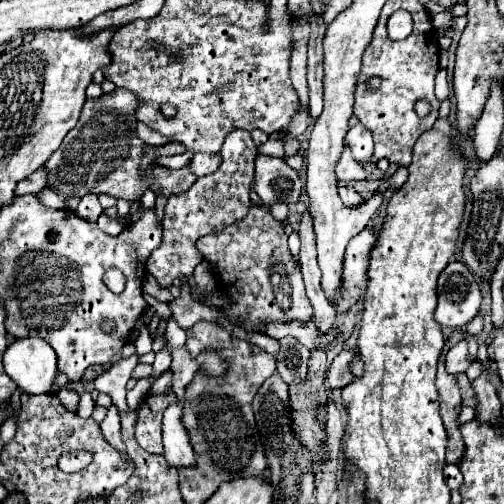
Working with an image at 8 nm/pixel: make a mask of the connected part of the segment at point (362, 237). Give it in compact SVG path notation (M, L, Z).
M364 228L358 236L354 236L346 248L344 256L344 296L336 300L338 312L348 310L352 304L356 304L368 288L368 260L370 250L376 246L380 236L380 228Z

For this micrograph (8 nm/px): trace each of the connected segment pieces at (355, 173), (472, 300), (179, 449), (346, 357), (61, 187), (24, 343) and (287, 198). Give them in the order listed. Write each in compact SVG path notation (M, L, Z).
M344 146L344 152L336 164L336 176L338 180L364 180L366 178L366 170L360 162L356 162L350 154L350 148Z
M452 260L438 276L438 306L436 322L444 328L462 330L480 310L480 288L470 270Z
M170 406L164 412L164 456L170 466L194 466L194 452L182 426L182 406Z
M342 350L330 364L326 380L330 384L330 388L342 388L344 384L348 384L348 380L352 380L352 372L348 370L348 364L352 360L352 356L356 354L356 350Z
M116 88L110 94L102 94L100 98L86 100L82 116L72 128L60 148L48 158L46 172L48 184L62 200L66 198L82 198L84 194L112 194L114 198L134 200L136 196L144 194L146 188L152 188L156 194L172 196L188 190L196 176L188 172L188 168L170 170L152 162L152 168L146 172L146 180L138 178L138 164L144 152L144 142L136 136L136 98L122 88Z
M18 338L4 352L6 374L26 392L44 394L54 390L58 358L46 340Z
M258 154L254 192L266 206L272 206L278 202L298 204L302 194L302 182L298 172L292 170L282 158Z

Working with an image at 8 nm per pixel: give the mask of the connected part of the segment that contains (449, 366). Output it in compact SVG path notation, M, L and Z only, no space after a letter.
M460 340L448 354L446 354L446 370L450 374L458 374L458 372L466 372L466 368L470 366L468 360L468 350L466 350L466 340Z

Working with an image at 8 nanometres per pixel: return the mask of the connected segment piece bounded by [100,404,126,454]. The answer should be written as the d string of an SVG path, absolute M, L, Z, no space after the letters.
M114 404L108 408L106 418L100 422L100 428L102 428L104 438L106 438L114 448L118 448L122 454L126 454L126 452L124 452L124 444L122 444L122 440L120 440L120 412L118 412L118 408L116 408Z

